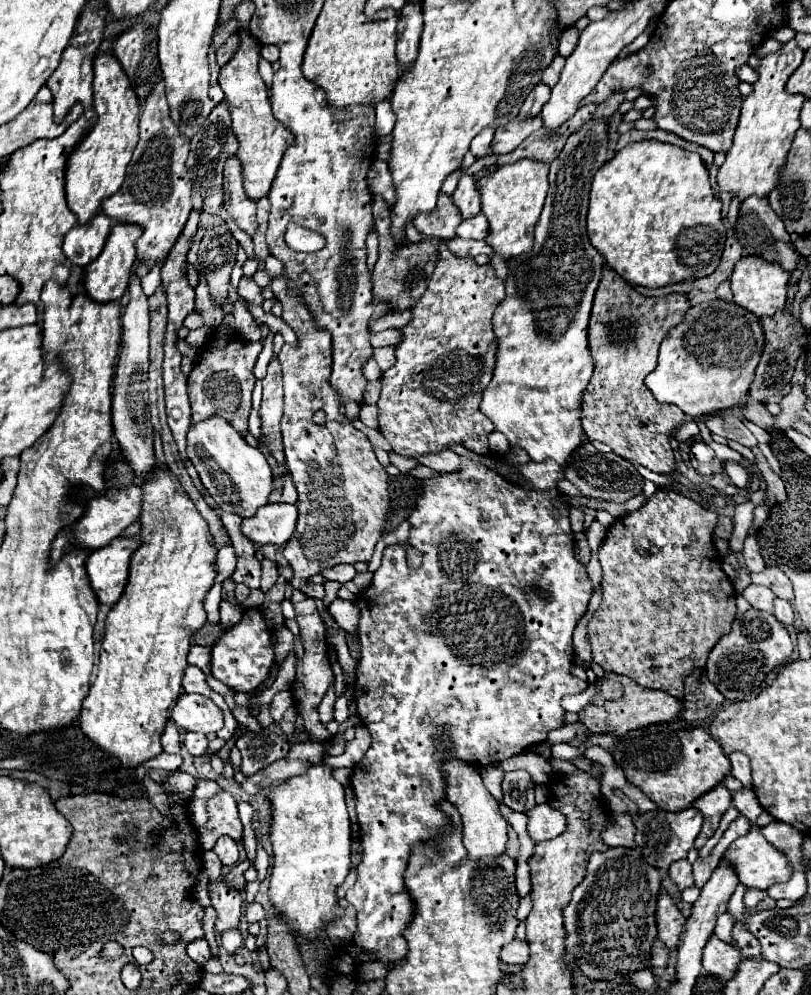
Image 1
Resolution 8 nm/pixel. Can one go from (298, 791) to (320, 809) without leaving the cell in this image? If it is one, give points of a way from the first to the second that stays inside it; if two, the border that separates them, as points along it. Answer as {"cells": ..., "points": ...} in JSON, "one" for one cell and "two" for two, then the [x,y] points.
{"cells":"one","points":[[315,796]]}

